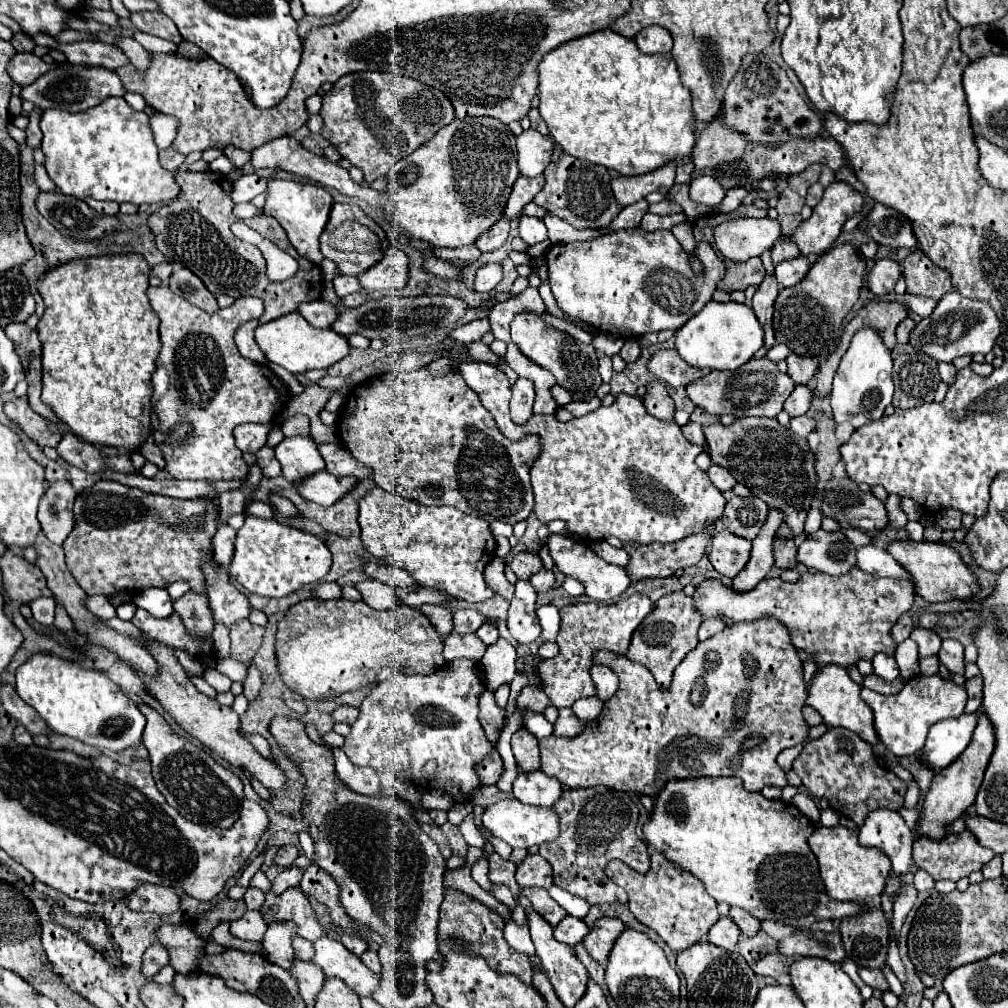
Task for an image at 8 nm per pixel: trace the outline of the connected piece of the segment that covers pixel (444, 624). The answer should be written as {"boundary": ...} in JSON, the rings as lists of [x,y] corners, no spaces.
{"boundary":[[[435,605],[435,607],[419,607],[419,611],[429,617],[431,625],[437,629],[437,633],[441,637],[447,637],[447,633],[451,633],[453,623],[451,623],[451,613],[449,613],[447,607],[439,607],[439,605]]]}

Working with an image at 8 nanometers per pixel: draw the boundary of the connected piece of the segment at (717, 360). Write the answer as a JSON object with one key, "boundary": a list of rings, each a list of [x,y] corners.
{"boundary":[[[709,301],[695,317],[675,331],[675,349],[693,367],[707,369],[739,369],[763,345],[763,329],[751,307],[727,301]]]}

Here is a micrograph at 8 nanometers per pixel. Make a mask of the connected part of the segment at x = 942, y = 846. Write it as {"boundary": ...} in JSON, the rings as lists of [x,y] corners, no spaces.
{"boundary":[[[957,833],[957,835],[947,835],[943,837],[943,841],[931,841],[929,849],[923,849],[923,839],[915,839],[913,843],[913,861],[917,867],[925,869],[927,873],[931,873],[933,879],[951,879],[951,881],[959,881],[961,877],[969,877],[969,873],[979,871],[987,861],[991,861],[995,857],[995,853],[991,853],[991,849],[985,849],[977,843],[977,839],[971,833]]]}

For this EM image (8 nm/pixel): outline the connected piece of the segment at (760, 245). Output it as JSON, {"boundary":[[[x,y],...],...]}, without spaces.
{"boundary":[[[733,219],[715,229],[715,245],[725,257],[747,261],[773,247],[779,235],[781,223],[777,219]]]}

